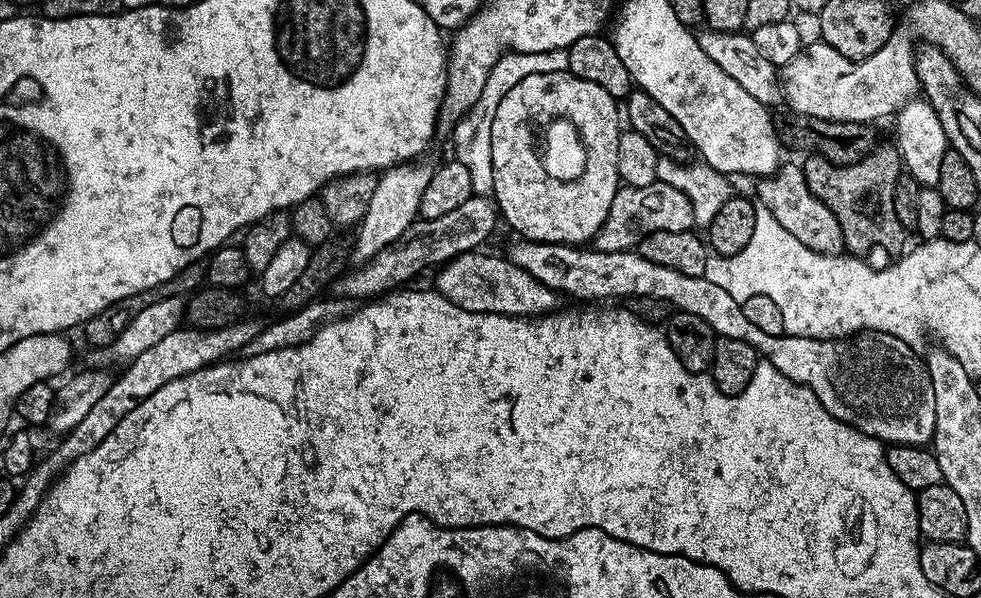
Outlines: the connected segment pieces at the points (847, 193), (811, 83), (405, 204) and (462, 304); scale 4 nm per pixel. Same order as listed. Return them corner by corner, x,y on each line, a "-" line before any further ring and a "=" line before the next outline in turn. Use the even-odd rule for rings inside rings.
881,143
872,149
869,156
862,157
857,164
831,164
825,156
809,155
808,161
803,161
802,167
805,174
806,186
810,194
816,199
823,200
824,204
838,220
842,228
842,238
845,239
844,247
849,253
864,254
881,248
884,252
899,253
904,244
906,231
894,212
894,188
902,173
900,152
895,143
=
900,30
893,31
892,37
886,42
886,46
882,46
882,50
878,50
874,54
870,54
870,58
865,60
851,60
846,58
842,54
838,54
838,50
834,50
834,46
823,42
815,42
816,44
805,43
800,49
800,53
796,55
788,64
783,65
778,72
778,80
782,85
782,96
786,101
788,99
788,104
790,107
796,111
795,115
800,118
807,118
811,121
814,120
833,120
834,122
854,122
855,124
872,124
880,120
883,116
891,117
893,114
897,113
901,107
909,100
917,99
918,93
921,91
920,84
918,80
918,74
915,73
915,58
914,58
914,43
907,36
906,33
900,32
=
424,162
397,164
395,168
387,169
377,179
374,194
370,198
370,206
354,232
356,244
354,240
350,248
351,259
356,260
357,265
367,264
370,258
374,258
374,254
390,246
390,242
397,240
419,217
422,194
426,191
434,171
433,165
420,163
=
483,251
467,252
448,261
440,269
435,289
448,301
454,302
457,309
470,313
500,313
503,316
523,316
535,318
547,315
556,307
557,293
536,278
514,266
507,257
482,254

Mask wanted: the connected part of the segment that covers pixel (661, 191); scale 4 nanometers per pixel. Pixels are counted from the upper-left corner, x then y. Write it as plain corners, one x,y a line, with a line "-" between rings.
659,182
641,188
621,186
614,194
614,202
610,202
610,214
606,214
606,222
596,235
594,247
598,252
630,252
650,234
687,232
694,222
690,198
674,186

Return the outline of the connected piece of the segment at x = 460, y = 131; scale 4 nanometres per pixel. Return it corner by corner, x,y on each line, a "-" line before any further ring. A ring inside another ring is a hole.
563,48
549,52
506,52
492,67
478,102
456,123
456,127
450,133
452,144
456,147
454,158
462,162
462,166
466,166
466,171
470,174
470,186
475,195
492,196
494,162
490,154
490,130
494,126
494,114
498,102
502,102
504,95
514,90
514,86
518,86
518,82
522,82
522,78
530,74
554,74
567,71
569,71
568,53

